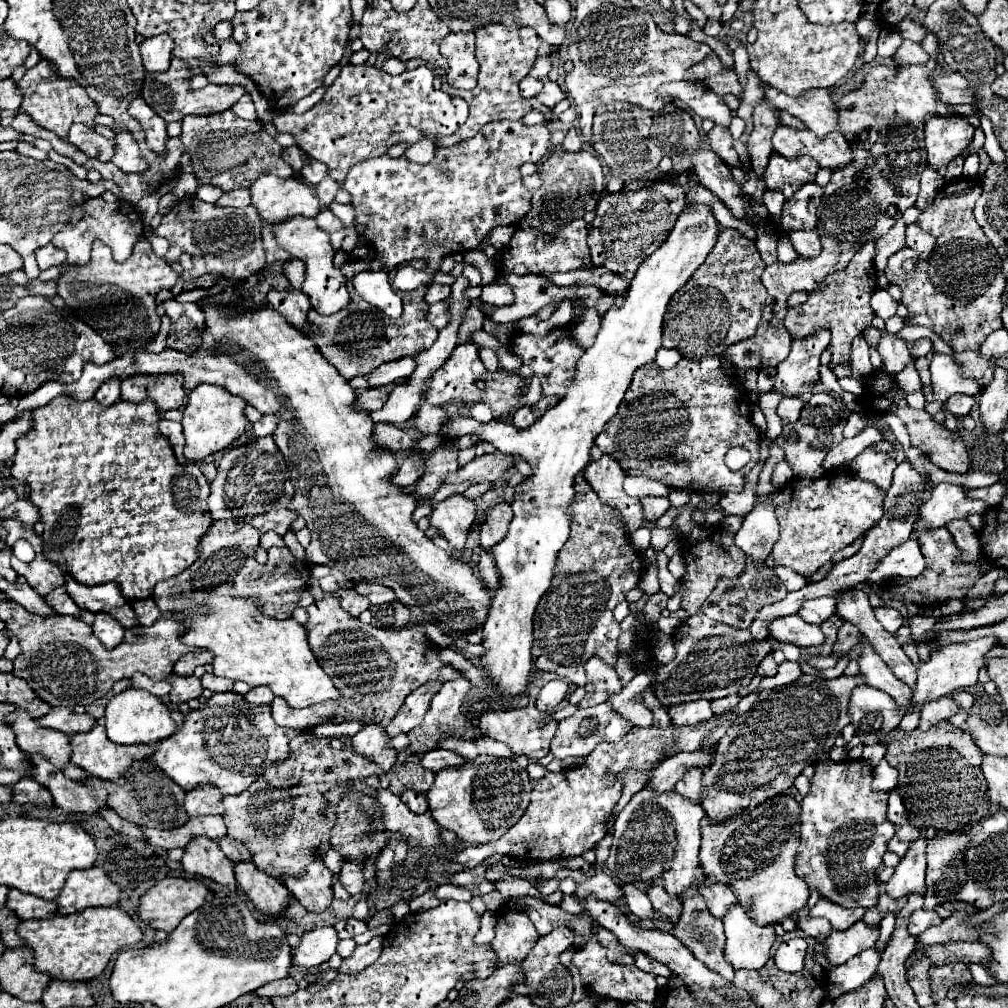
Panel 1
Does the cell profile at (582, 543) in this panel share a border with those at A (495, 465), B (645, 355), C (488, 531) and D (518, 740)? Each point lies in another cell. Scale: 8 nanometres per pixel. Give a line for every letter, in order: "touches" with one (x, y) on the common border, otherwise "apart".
A: apart
B: touches (553, 574)
C: apart
D: touches (546, 671)

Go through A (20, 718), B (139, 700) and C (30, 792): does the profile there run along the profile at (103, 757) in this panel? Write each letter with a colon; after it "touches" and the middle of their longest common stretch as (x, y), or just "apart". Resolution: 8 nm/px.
A: touches (69, 747)
B: touches (120, 743)
C: apart

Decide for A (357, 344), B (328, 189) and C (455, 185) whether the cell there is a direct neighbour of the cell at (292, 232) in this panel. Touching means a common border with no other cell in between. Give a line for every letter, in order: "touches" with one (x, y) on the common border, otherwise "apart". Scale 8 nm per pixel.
A: touches (327, 314)
B: apart
C: apart

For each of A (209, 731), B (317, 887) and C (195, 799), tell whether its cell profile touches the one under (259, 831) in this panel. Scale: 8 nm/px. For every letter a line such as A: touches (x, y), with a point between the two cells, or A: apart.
A: touches (266, 768)
B: touches (302, 871)
C: touches (222, 805)

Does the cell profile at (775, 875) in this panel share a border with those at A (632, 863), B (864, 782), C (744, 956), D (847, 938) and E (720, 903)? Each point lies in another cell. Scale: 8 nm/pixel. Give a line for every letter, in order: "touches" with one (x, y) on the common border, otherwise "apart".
A: touches (699, 848)
B: touches (797, 851)
C: touches (751, 915)
D: apart
E: touches (725, 884)

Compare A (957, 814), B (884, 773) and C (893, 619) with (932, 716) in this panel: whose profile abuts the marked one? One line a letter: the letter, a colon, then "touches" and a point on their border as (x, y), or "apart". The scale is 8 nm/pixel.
A: touches (932, 725)
B: apart
C: apart

